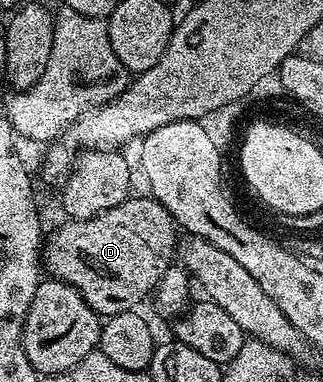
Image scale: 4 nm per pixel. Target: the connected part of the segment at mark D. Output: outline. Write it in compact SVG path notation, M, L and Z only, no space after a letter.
M153 197L125 199L120 205L108 209L91 219L70 219L58 227L45 240L41 248L41 266L45 274L72 285L82 294L84 301L99 317L135 310L138 302L155 290L176 259L176 224L174 218Z

